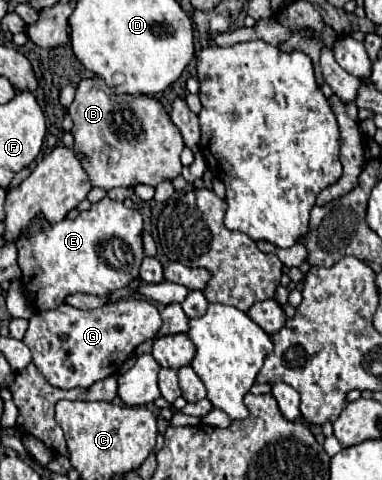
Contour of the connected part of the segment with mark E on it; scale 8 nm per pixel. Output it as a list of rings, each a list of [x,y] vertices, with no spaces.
[[[109,198],[91,204],[91,208],[79,212],[75,220],[61,220],[55,226],[37,218],[29,228],[29,236],[17,240],[19,266],[29,296],[35,300],[35,290],[39,290],[39,310],[43,312],[57,308],[67,294],[83,292],[105,296],[129,286],[129,282],[139,278],[139,266],[145,258],[141,232],[141,214]]]

